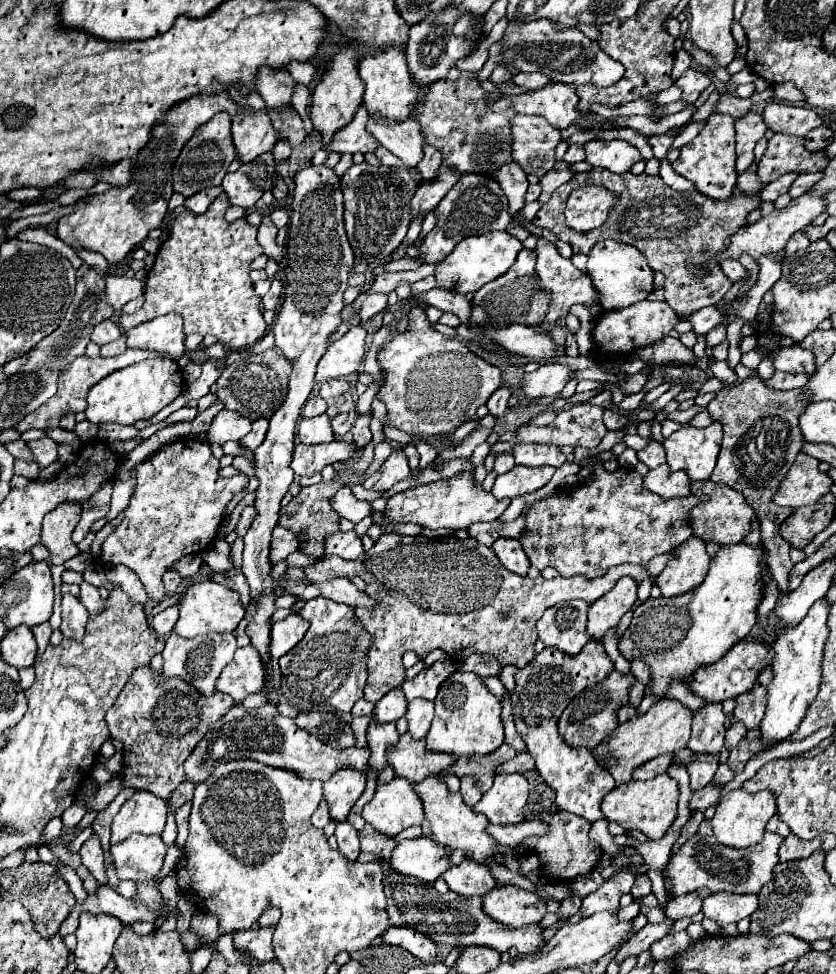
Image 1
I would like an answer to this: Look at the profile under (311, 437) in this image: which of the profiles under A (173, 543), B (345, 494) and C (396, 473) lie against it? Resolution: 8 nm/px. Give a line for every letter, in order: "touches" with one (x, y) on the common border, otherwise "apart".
A: apart
B: apart
C: apart

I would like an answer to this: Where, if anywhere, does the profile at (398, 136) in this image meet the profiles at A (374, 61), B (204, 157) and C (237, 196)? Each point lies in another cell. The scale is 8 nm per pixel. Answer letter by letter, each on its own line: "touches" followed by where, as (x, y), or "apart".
A: touches (389, 120)
B: apart
C: apart

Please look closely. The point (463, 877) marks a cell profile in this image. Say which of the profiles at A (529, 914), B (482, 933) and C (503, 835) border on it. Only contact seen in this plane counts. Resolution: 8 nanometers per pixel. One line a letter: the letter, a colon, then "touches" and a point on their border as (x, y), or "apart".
A: touches (490, 892)
B: touches (464, 896)
C: apart

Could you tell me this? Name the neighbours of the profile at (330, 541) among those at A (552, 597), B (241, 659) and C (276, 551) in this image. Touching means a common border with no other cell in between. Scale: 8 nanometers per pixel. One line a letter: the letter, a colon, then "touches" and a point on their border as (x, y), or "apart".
A: touches (344, 558)
B: apart
C: apart

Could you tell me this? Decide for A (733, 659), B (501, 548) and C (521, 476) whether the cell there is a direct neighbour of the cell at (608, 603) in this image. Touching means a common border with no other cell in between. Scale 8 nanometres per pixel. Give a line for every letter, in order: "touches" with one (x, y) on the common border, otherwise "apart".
A: apart
B: apart
C: apart

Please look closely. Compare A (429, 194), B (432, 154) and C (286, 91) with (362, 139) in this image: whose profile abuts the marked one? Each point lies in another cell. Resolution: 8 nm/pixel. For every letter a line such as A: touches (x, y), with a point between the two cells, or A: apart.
A: apart
B: apart
C: apart

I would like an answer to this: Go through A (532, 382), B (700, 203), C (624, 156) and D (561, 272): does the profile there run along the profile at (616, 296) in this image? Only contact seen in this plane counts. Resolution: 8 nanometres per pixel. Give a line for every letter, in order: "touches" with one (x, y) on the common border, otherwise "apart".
A: apart
B: touches (629, 245)
C: apart
D: touches (595, 288)

